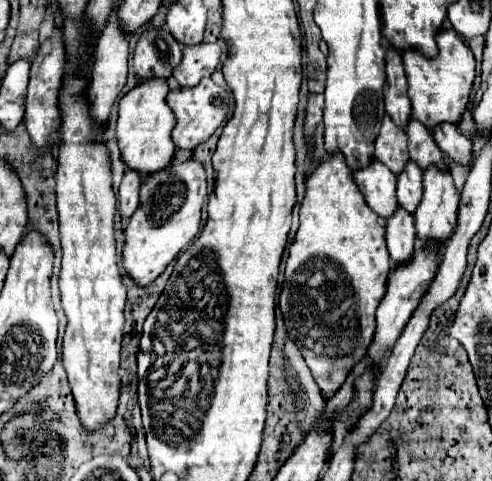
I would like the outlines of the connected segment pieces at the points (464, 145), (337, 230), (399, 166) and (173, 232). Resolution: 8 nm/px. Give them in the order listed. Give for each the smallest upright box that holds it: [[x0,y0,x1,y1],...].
[[433,124,475,166],[281,154,415,400],[375,116,407,176],[119,160,207,288]]

